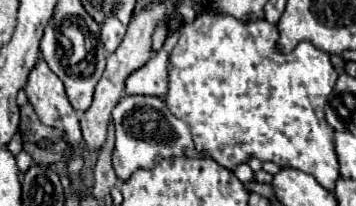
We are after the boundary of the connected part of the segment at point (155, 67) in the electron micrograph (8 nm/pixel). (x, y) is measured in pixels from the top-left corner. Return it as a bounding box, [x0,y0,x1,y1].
[126,31,178,97]

